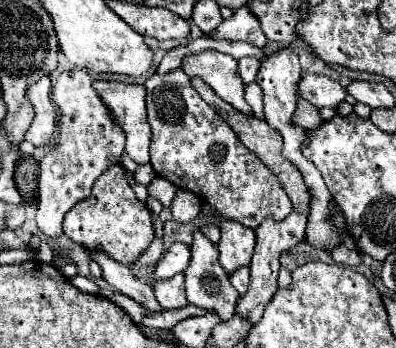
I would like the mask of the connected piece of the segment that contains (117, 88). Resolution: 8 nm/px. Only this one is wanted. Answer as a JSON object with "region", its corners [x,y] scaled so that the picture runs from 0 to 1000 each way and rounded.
{"region":[[[240,230],[232,247],[253,270],[258,293],[278,310],[278,328],[293,345],[293,356],[308,362],[308,374],[318,385],[318,443],[338,466],[348,466],[348,471],[374,466],[379,460],[379,397],[384,397],[384,374],[379,374],[379,356],[369,345],[369,299],[364,299],[369,253],[348,247],[348,241],[316,241],[295,233],[260,230]]]}

